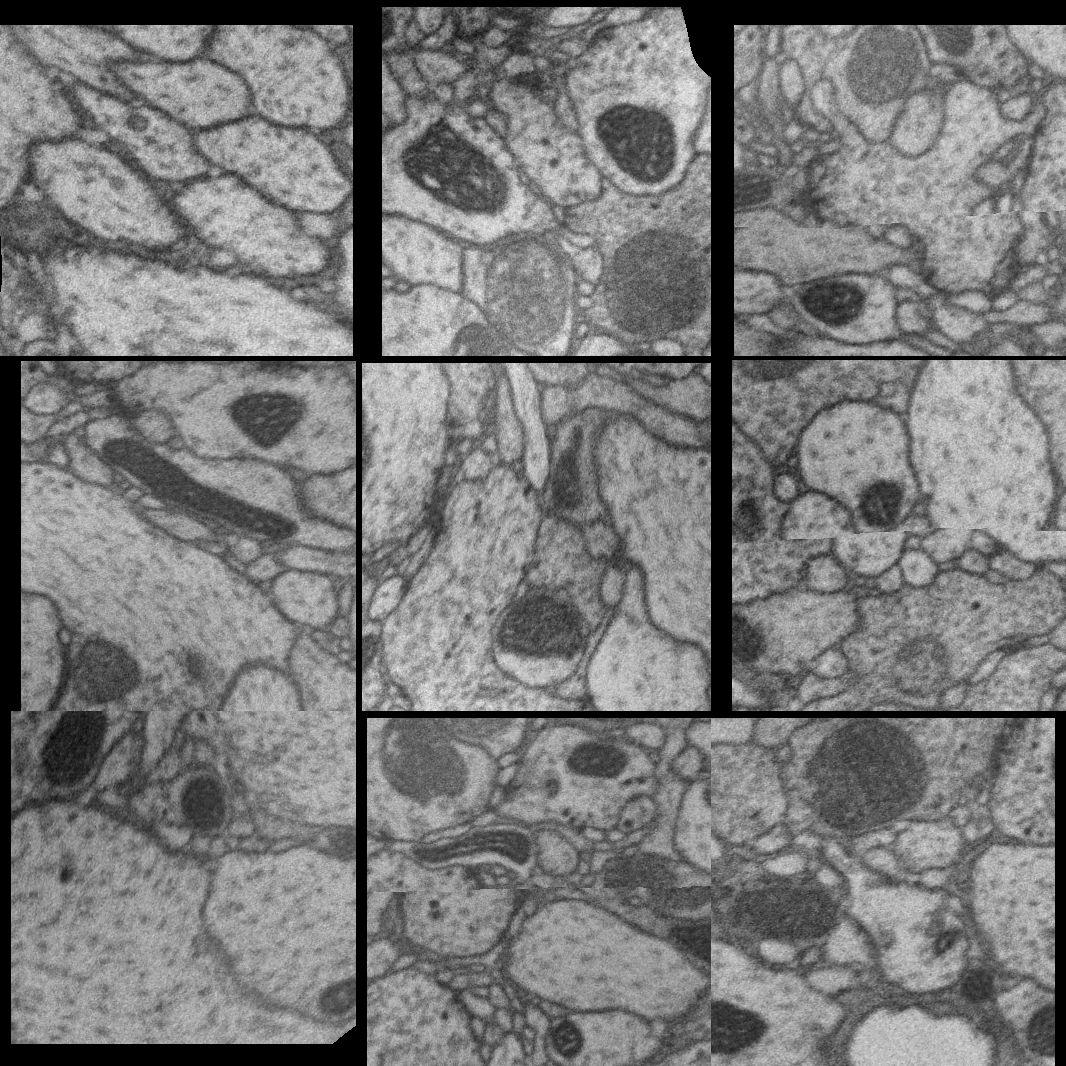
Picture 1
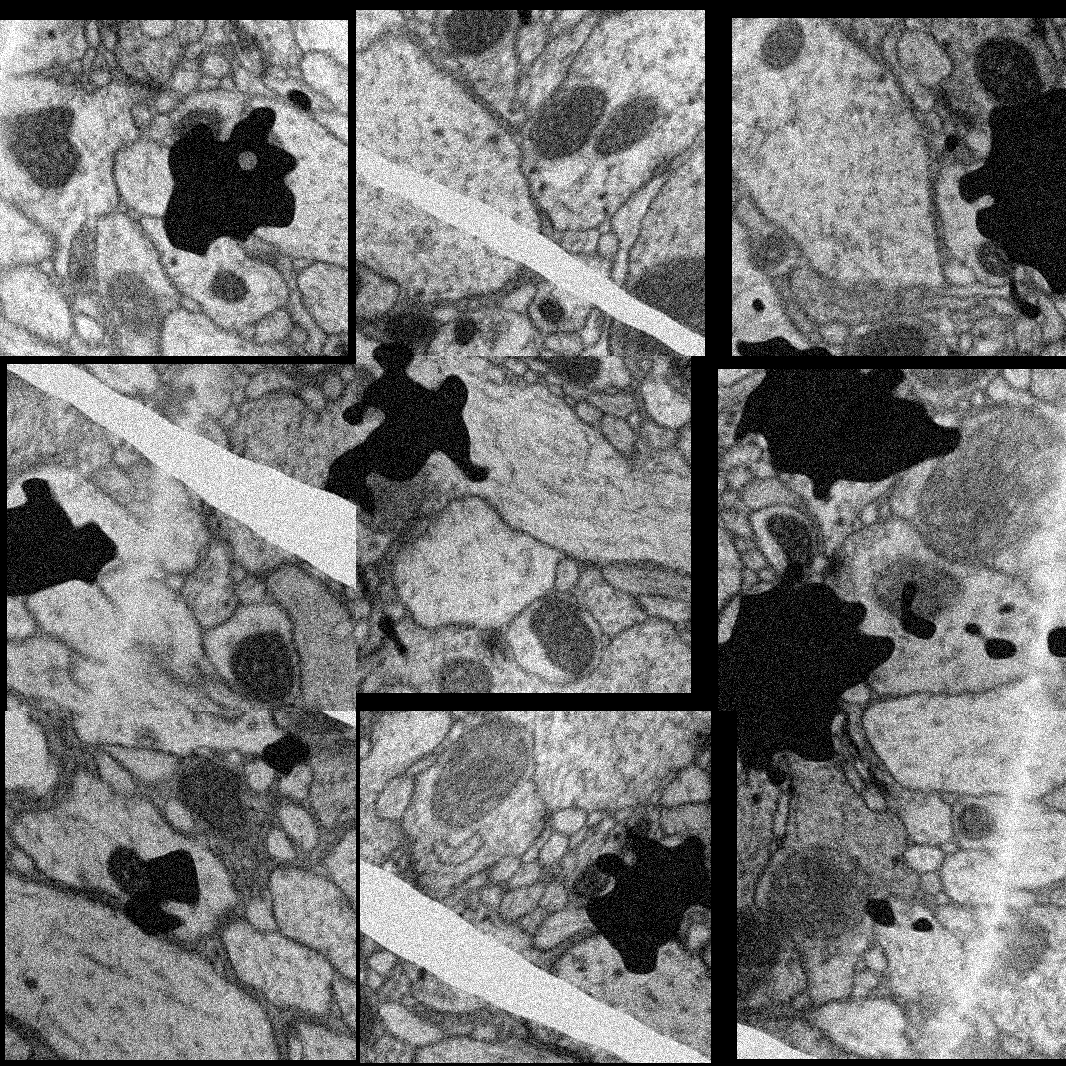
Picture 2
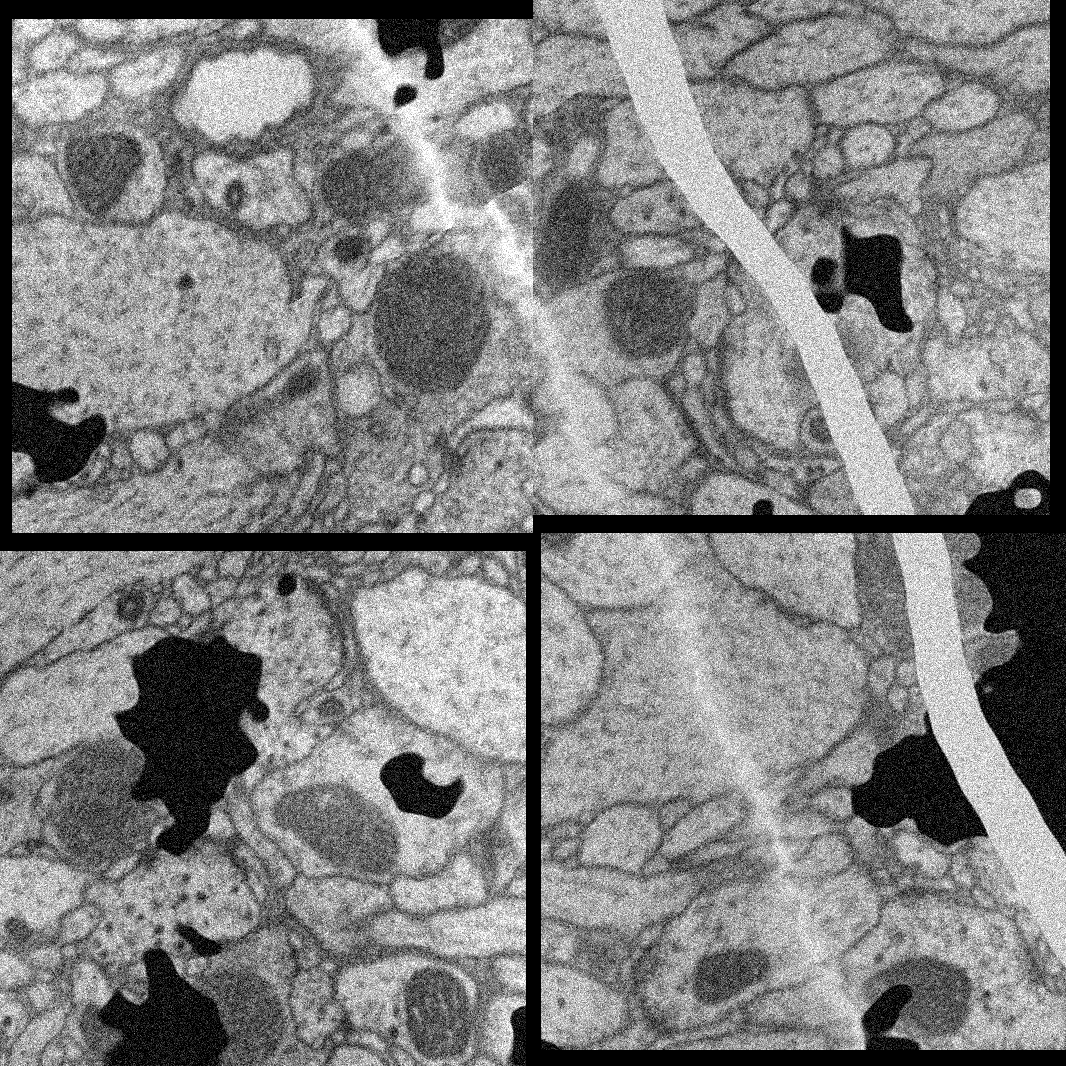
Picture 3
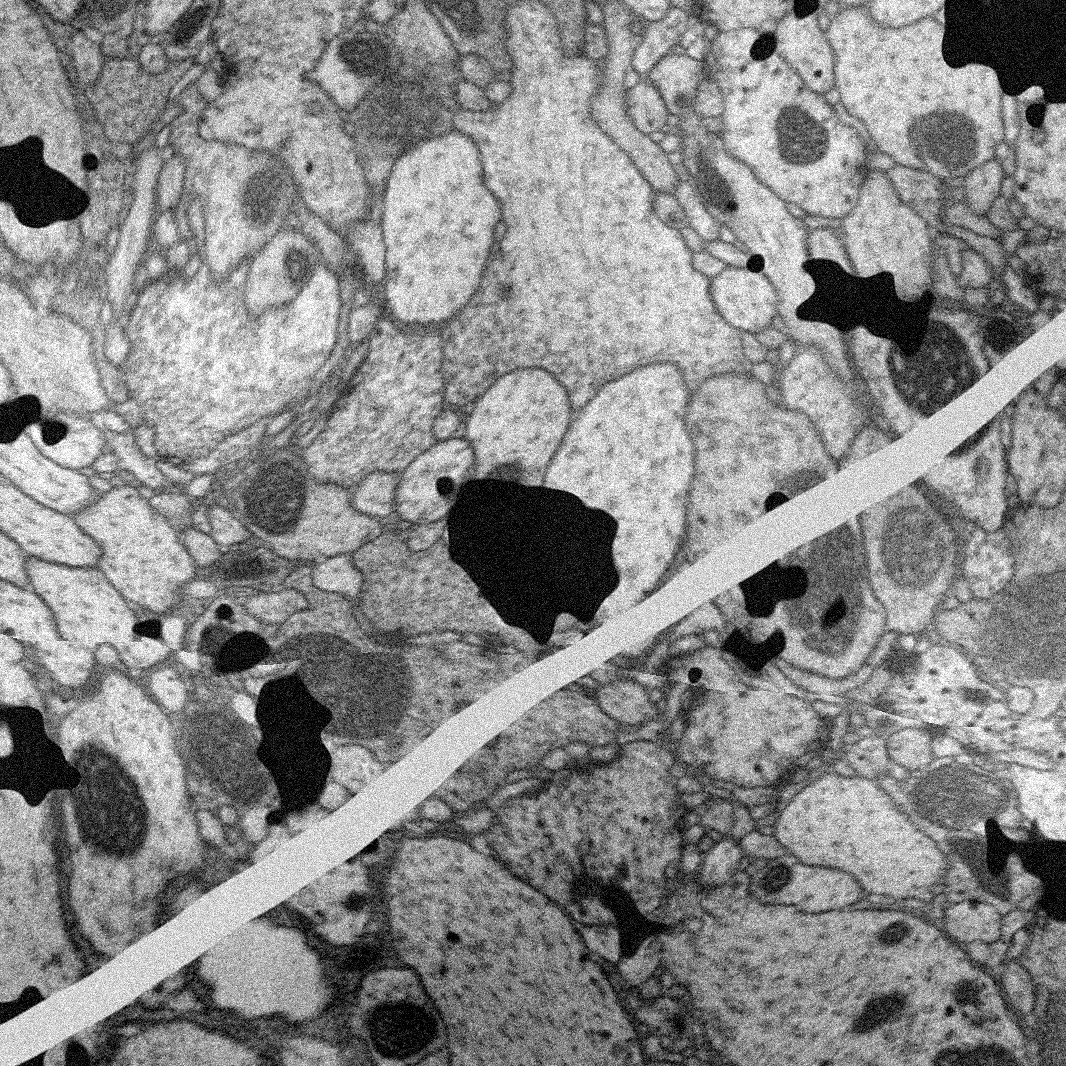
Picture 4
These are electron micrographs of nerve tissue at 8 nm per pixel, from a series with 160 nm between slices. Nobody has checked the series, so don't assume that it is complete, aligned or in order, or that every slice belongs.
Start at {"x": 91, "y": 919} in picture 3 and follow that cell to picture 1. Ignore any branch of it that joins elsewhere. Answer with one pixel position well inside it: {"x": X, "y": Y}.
{"x": 640, "y": 811}

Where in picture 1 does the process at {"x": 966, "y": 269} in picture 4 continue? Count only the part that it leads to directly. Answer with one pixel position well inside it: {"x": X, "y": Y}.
{"x": 436, "y": 67}

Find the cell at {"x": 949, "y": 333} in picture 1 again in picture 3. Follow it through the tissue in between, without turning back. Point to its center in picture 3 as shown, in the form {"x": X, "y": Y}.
{"x": 901, "y": 178}

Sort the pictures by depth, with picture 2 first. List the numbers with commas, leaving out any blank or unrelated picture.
2, 1, 4, 3

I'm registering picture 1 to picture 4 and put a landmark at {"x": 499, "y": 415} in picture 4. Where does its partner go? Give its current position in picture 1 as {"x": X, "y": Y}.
{"x": 830, "y": 466}

